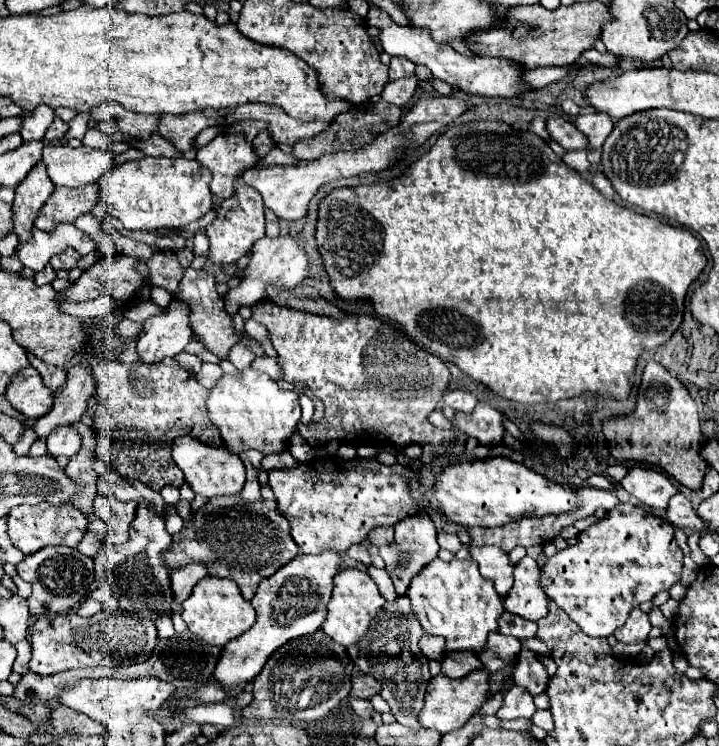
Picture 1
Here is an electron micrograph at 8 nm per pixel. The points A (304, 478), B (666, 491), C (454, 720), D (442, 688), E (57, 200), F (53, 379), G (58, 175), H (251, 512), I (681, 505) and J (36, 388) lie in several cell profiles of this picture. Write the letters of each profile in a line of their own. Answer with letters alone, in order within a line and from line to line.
A
B
C D
E
F
G
H
I
J

